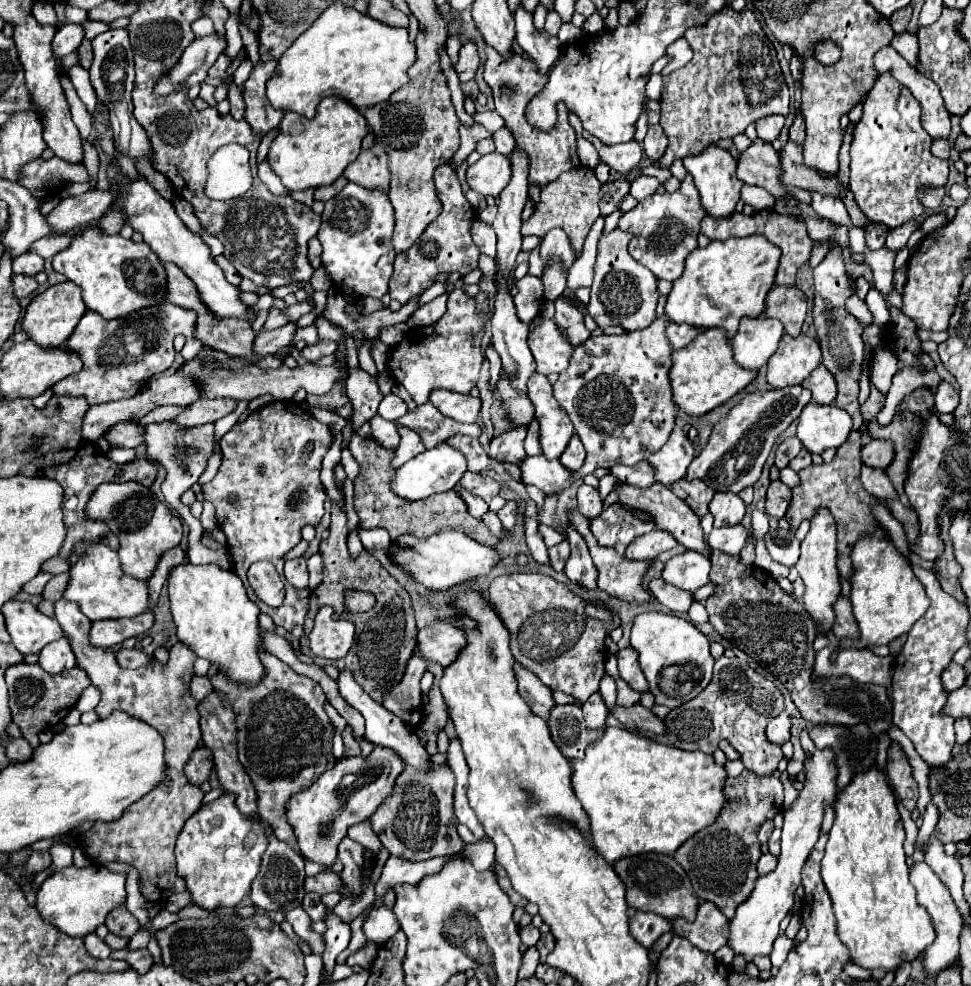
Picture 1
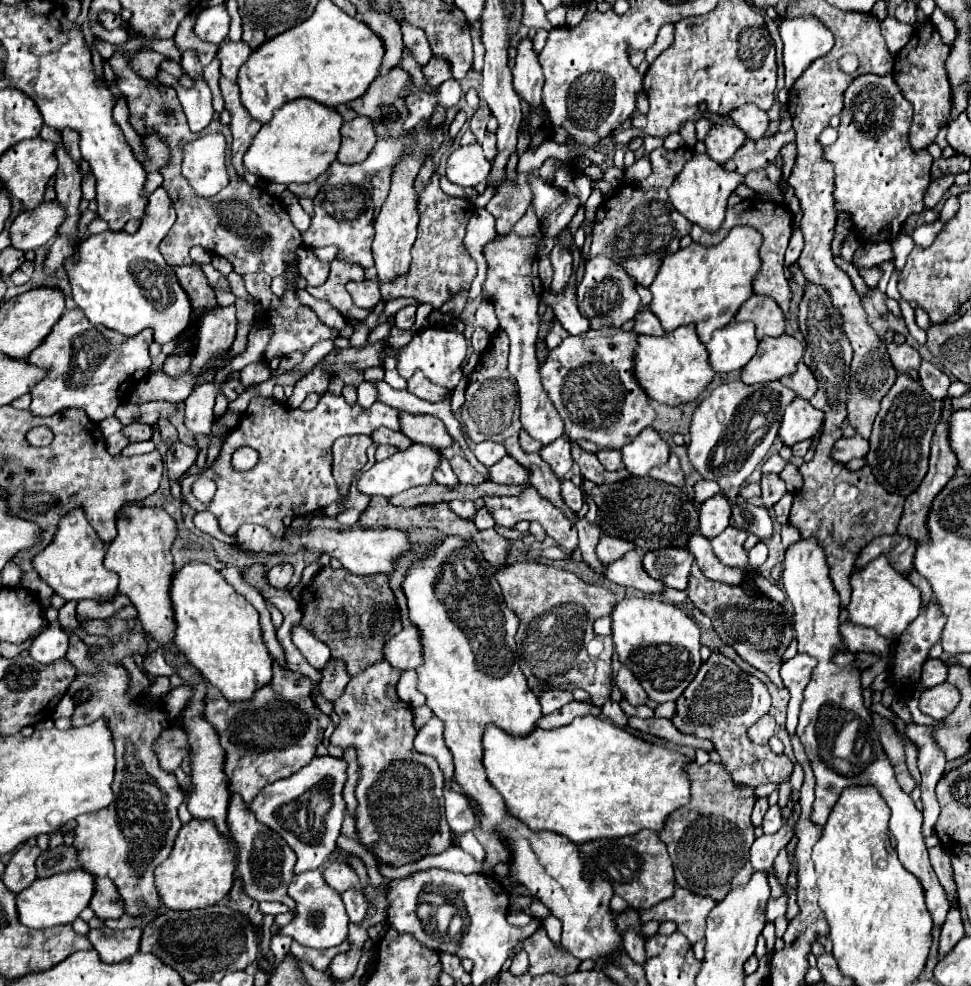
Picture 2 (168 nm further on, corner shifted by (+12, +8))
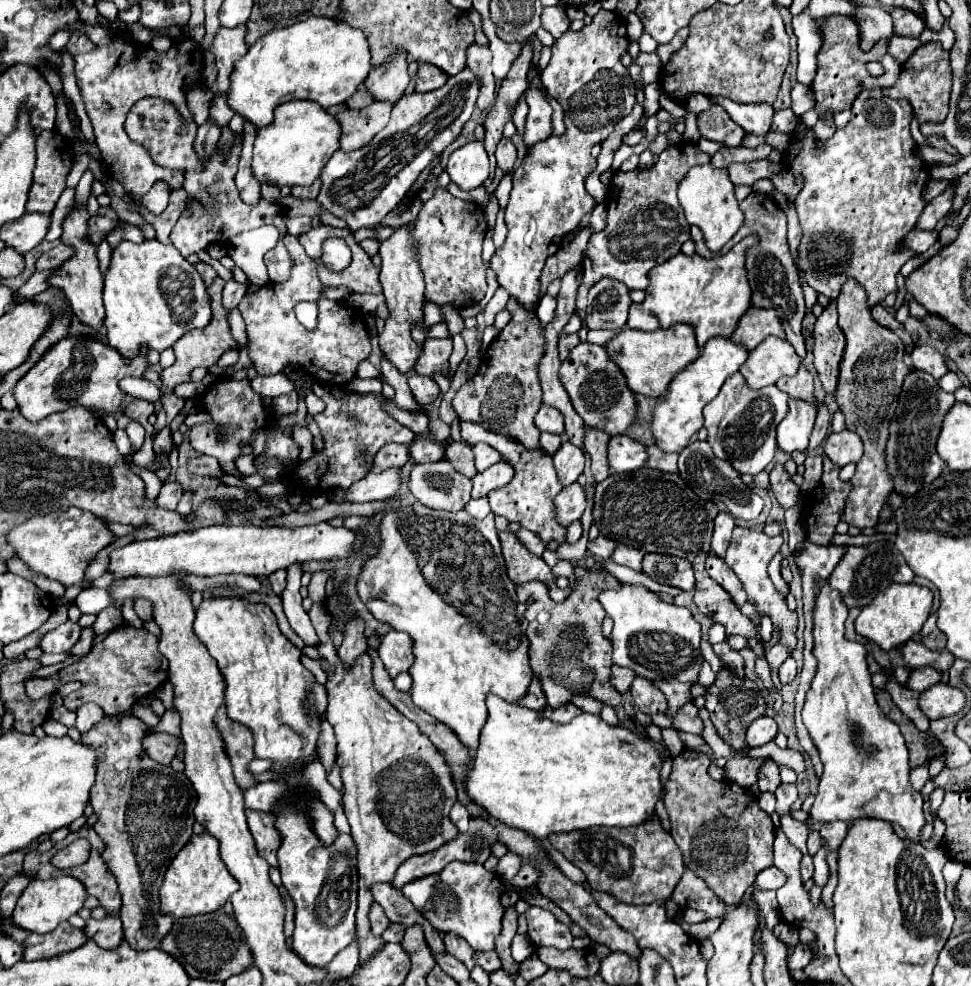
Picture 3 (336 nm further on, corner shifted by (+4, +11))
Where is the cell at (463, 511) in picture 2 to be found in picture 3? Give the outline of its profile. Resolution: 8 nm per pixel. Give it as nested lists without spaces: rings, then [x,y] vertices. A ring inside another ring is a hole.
[[[448,461],[414,465],[408,485],[422,505],[446,511],[464,509],[472,491],[472,481],[460,477]]]

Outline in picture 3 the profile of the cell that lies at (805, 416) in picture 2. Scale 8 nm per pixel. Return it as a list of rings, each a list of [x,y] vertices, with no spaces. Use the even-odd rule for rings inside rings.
[[[790,399],[790,409],[784,421],[778,425],[778,447],[786,453],[792,451],[804,451],[808,447],[810,433],[814,429],[816,421],[816,405],[802,401],[802,399]]]

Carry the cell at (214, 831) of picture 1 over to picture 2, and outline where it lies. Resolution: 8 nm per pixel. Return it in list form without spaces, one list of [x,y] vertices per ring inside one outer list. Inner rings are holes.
[[[192,820],[182,826],[170,856],[156,868],[156,890],[168,910],[194,910],[220,902],[234,884],[238,848],[224,840],[210,820]]]

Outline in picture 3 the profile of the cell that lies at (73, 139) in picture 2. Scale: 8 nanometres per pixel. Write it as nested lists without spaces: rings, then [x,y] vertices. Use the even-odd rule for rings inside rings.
[[[86,169],[80,183],[78,183],[78,187],[76,187],[76,193],[80,193],[80,203],[82,205],[86,205],[86,199],[88,199],[90,189],[92,189],[92,181],[94,181],[94,175],[92,175],[90,169]]]

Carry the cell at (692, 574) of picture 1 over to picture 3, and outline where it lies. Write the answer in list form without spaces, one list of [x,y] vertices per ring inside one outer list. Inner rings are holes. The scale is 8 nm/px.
[[[646,553],[644,555],[644,573],[658,583],[680,587],[682,591],[694,589],[694,571],[690,561],[674,555]]]

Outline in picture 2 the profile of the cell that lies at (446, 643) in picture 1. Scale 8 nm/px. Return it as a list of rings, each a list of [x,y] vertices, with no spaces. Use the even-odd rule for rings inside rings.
[[[408,626],[392,636],[388,646],[384,646],[384,660],[400,672],[418,668],[422,664],[422,644],[418,640],[418,630]]]

